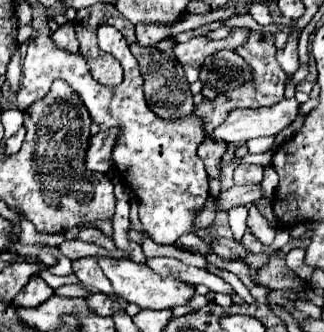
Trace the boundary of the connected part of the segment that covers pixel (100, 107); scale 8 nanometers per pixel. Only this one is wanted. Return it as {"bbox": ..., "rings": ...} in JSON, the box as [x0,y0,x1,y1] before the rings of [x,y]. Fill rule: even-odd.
{"bbox":[18,25,214,245],"rings":[[[100,25],[98,43],[102,51],[114,55],[124,67],[124,81],[116,87],[100,85],[86,71],[86,61],[78,53],[64,53],[56,49],[48,35],[38,35],[30,41],[22,63],[22,87],[18,91],[18,109],[26,111],[50,91],[52,81],[62,79],[84,101],[90,117],[102,131],[118,129],[118,141],[114,145],[114,167],[122,175],[124,183],[138,201],[138,215],[146,233],[160,245],[174,245],[180,235],[194,233],[198,237],[212,237],[214,225],[196,229],[194,221],[208,197],[208,175],[196,149],[206,139],[202,119],[186,115],[176,121],[160,119],[146,103],[144,77],[140,73],[136,57],[130,53],[130,45],[116,27]]]}

